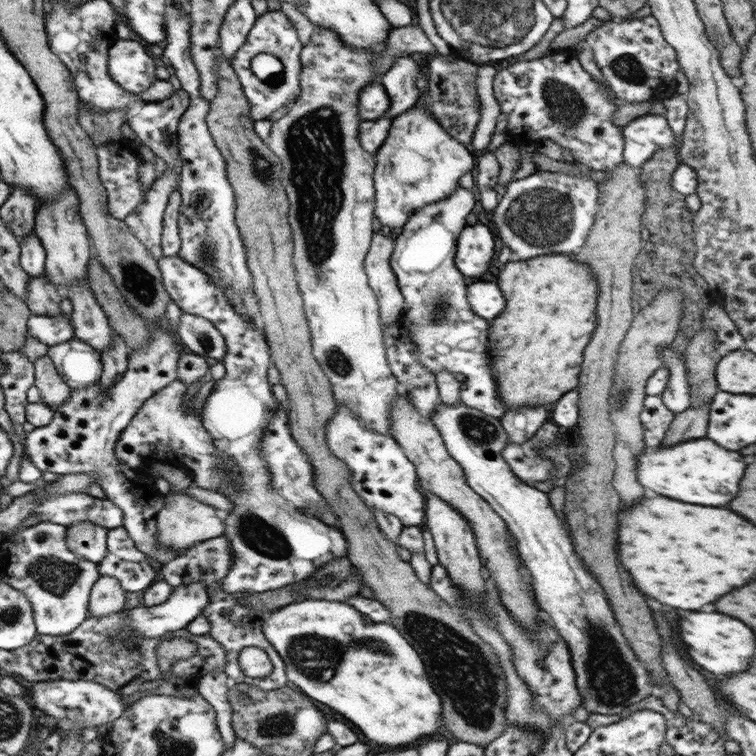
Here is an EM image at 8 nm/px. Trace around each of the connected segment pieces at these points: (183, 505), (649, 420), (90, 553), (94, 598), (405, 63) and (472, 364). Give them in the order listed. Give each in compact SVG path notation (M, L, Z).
M170 491L165 495L165 505L156 514L159 545L163 549L182 551L189 548L194 542L202 542L224 535L224 515L213 506L196 500L193 496L182 491Z
M646 395L643 403L644 408L640 413L640 420L645 444L659 446L676 414L668 410L661 395Z
M75 522L67 527L69 549L98 564L107 553L107 529L93 522Z
M100 575L90 596L90 612L94 618L104 618L124 610L125 591L117 578Z
M404 54L380 76L379 81L391 100L391 107L384 114L384 118L402 115L417 104L419 94L421 94L417 87L419 70L421 70L420 64L411 55Z
M460 186L458 188L448 198L423 206L412 214L399 232L400 237L389 261L404 297L402 312L405 312L405 320L411 324L411 342L417 346L415 355L419 363L434 374L441 370L464 374L466 380L461 385L460 401L470 408L500 419L508 408L496 392L497 380L491 371L492 359L488 346L491 321L480 318L472 310L467 299L470 279L455 265L456 242L464 227L468 225L466 216L476 204L474 194L470 190Z

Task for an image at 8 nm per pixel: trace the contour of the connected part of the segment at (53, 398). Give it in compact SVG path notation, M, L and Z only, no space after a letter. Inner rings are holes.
M46 354L33 362L34 385L38 388L44 404L56 410L64 401L70 400L72 388L62 380L52 359Z

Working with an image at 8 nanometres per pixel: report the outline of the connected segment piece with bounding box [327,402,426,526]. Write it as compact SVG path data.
M338 402L335 413L327 422L327 445L330 452L351 470L352 488L369 506L370 512L381 510L396 516L403 526L424 523L426 501L414 463L408 460L392 435L370 430L346 403Z

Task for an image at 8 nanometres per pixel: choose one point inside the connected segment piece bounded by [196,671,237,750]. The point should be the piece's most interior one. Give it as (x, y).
(213, 687)

